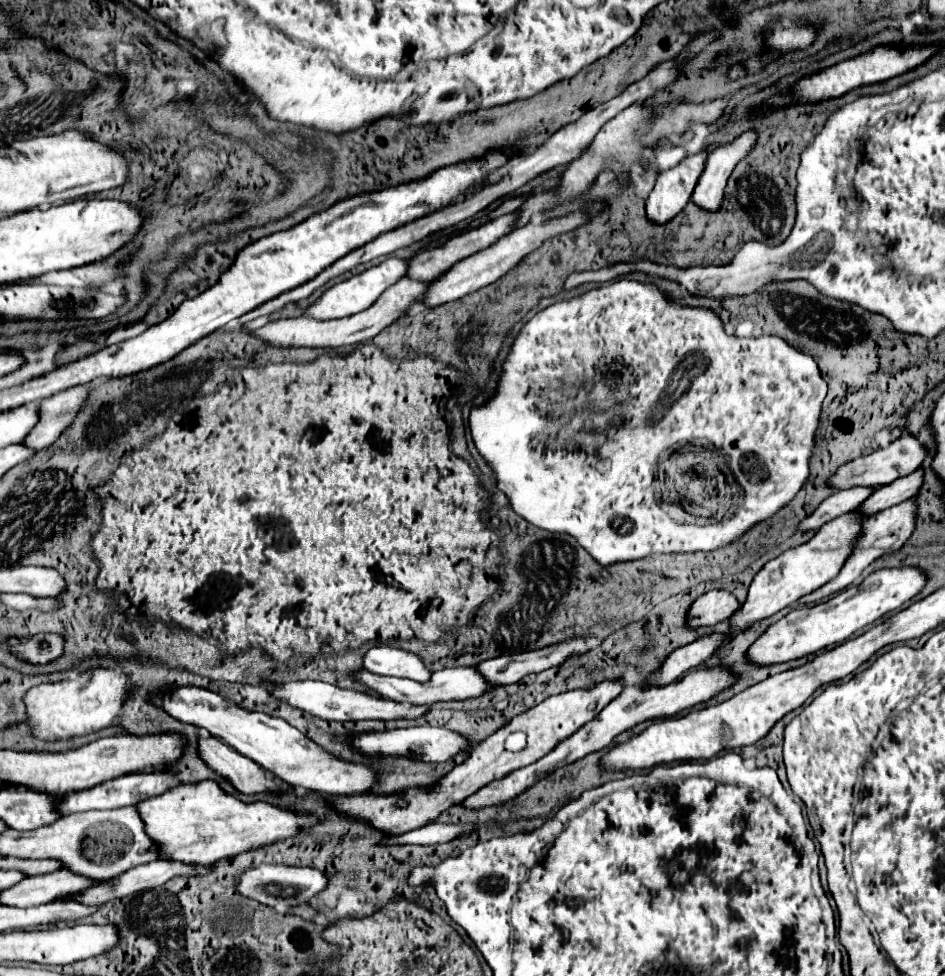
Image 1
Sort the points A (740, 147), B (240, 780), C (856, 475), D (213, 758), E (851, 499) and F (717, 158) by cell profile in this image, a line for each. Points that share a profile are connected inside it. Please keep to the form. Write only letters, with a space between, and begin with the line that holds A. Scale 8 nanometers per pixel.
A F
B D
C
E

